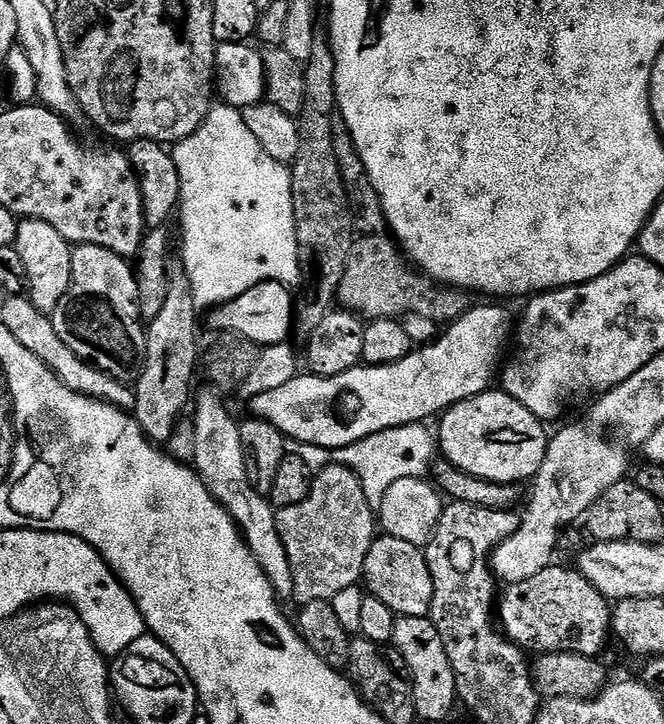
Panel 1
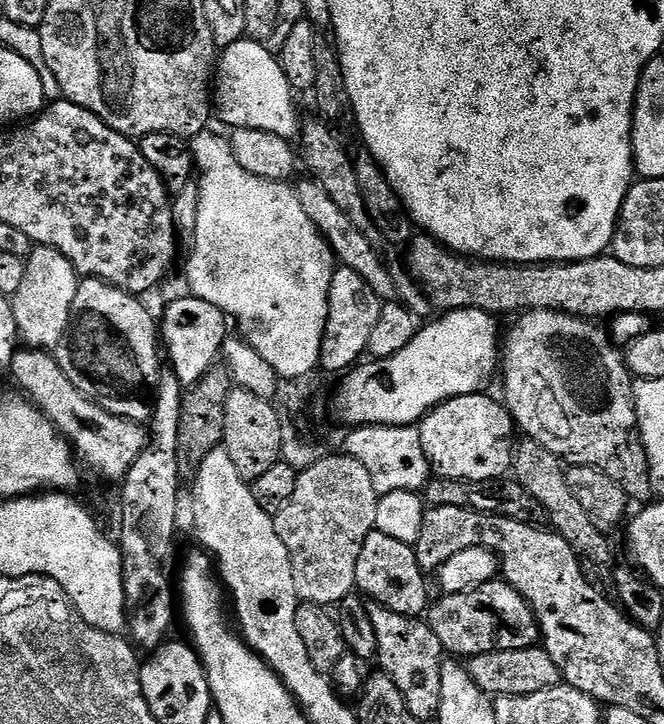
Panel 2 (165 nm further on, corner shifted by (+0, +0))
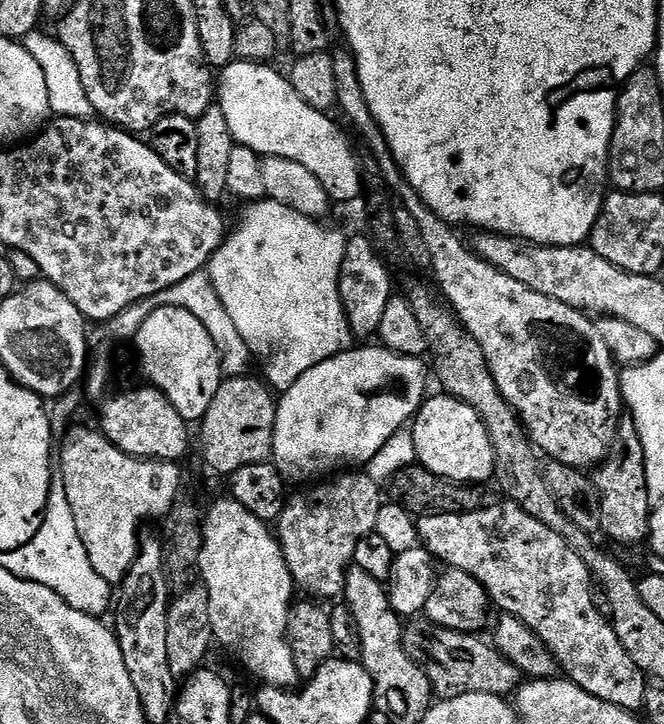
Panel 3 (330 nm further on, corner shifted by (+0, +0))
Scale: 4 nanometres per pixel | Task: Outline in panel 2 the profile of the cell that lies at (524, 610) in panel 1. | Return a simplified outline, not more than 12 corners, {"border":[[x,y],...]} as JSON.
{"border":[[497,578],[443,595],[426,622],[445,653],[535,647],[527,597]]}

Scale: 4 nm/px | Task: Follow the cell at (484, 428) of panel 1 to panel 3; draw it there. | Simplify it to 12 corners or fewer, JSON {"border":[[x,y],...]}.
{"border":[[429,395],[411,421],[416,460],[483,485],[496,459],[466,402]]}

